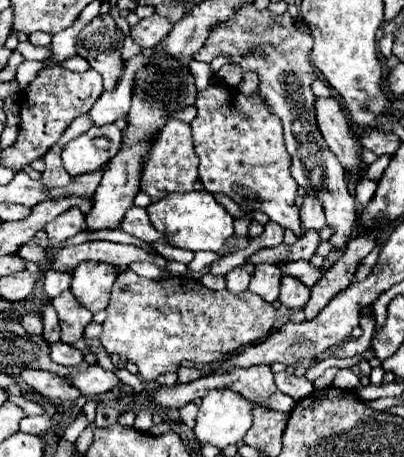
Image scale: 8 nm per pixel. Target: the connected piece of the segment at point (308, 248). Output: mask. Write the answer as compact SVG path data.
M306 231L294 245L276 245L270 249L260 249L254 253L248 263L258 265L258 263L282 263L282 261L308 261L320 243L318 231Z

